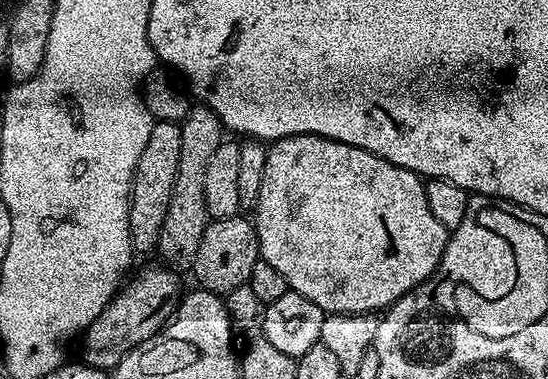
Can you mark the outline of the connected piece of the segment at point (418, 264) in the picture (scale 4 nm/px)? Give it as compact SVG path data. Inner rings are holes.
M286 136L274 141L267 148L265 172L261 174L259 201L253 209L255 233L259 239L259 255L273 270L285 278L288 289L305 298L309 298L325 314L357 314L358 312L378 313L386 310L400 300L405 294L412 292L418 284L433 275L435 267L441 262L443 251L447 245L449 230L433 218L433 210L429 210L429 198L425 198L425 183L416 172L405 170L385 158L372 152L361 150L357 146L342 144L324 136Z

